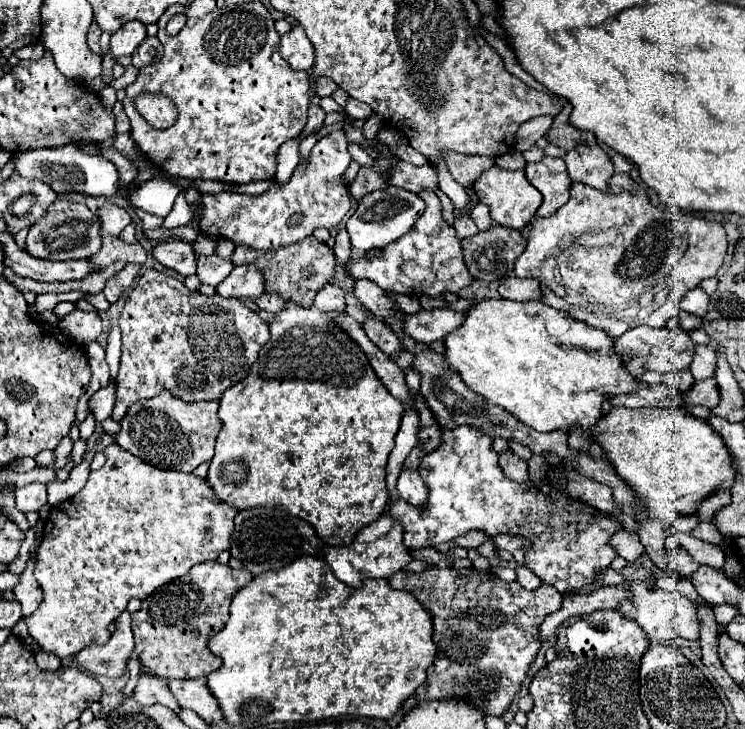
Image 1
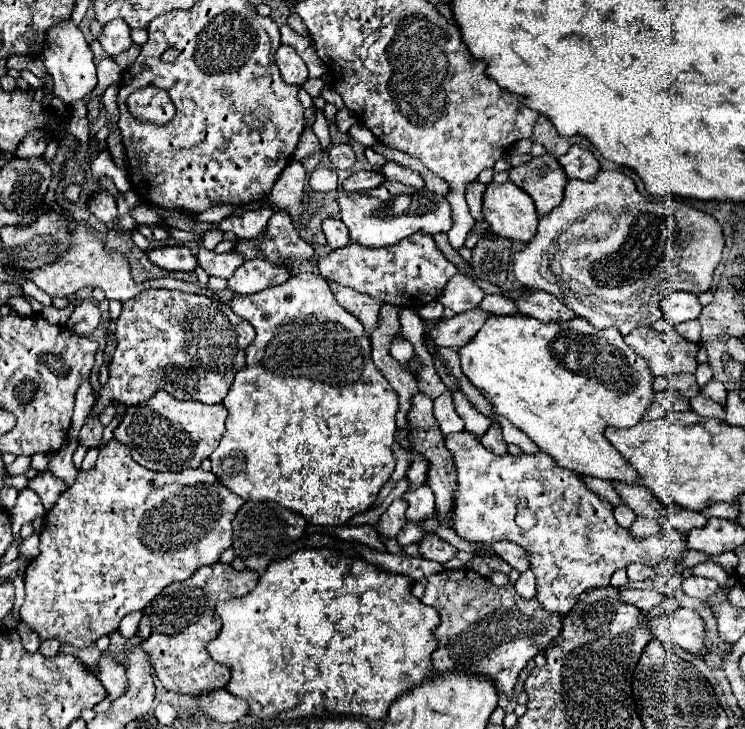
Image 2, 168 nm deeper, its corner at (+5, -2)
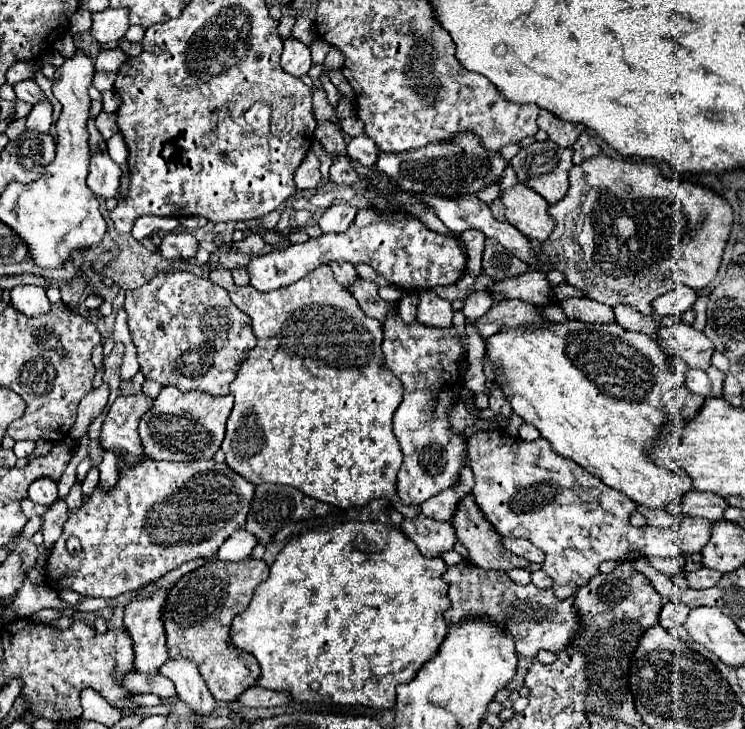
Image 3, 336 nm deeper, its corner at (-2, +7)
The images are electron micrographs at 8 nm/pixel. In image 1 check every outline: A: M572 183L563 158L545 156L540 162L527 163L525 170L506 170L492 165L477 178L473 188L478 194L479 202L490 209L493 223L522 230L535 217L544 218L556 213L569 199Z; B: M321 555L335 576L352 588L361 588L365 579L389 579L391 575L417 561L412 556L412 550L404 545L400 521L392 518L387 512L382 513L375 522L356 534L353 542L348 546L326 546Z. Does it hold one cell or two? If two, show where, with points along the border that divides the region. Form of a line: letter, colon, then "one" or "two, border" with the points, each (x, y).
A: two, border (525, 170), (525, 177), (542, 196), (535, 216)
B: one

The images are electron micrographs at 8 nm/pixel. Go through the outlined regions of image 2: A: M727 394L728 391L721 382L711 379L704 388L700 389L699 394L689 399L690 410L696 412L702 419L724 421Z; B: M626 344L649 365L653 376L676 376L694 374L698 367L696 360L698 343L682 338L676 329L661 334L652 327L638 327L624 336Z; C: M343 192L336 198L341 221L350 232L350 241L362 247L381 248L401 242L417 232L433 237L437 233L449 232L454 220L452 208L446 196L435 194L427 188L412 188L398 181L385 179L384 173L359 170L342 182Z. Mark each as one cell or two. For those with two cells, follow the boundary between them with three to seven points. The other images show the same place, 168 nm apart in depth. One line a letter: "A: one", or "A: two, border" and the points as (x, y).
A: two, border (699, 391), (711, 398), (723, 406)
B: one
C: two, border (386, 179), (377, 187), (370, 189), (360, 191), (343, 190)

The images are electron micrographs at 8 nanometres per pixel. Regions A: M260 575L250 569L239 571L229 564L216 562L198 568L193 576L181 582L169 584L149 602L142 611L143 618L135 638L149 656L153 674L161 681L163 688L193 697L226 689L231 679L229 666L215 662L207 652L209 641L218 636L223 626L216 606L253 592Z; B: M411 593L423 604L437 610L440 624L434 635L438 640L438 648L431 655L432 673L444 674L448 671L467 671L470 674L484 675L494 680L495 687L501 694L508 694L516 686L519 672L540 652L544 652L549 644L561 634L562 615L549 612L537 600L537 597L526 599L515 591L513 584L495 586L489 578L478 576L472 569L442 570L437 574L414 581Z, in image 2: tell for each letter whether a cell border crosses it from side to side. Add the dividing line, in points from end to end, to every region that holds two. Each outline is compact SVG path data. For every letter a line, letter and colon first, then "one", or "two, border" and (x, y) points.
A: one
B: one

